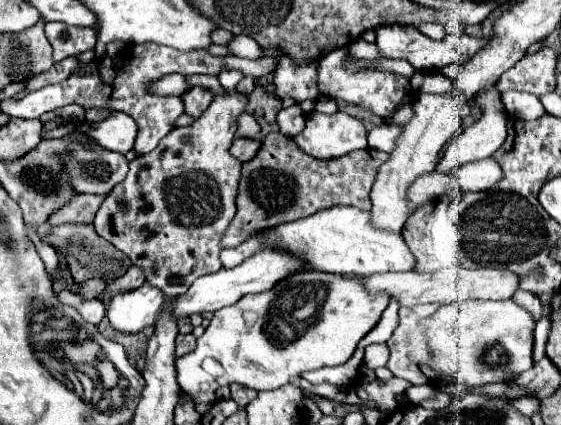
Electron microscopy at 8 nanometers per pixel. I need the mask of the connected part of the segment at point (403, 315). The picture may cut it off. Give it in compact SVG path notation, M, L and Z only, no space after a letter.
M418 305L418 307L408 307L400 309L400 323L394 329L392 337L386 341L390 349L390 361L388 369L392 371L394 377L406 379L412 385L422 385L438 383L438 373L426 363L424 357L424 339L418 327L418 321L432 315L438 309L438 305Z

